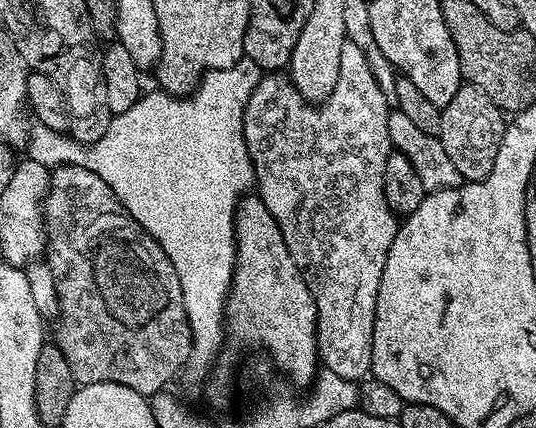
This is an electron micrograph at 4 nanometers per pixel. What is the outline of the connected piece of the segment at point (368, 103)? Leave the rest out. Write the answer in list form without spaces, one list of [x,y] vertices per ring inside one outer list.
[[[346,41],[341,57],[341,71],[339,80],[326,102],[316,106],[306,102],[305,97],[293,86],[292,81],[284,73],[269,72],[260,80],[256,88],[251,92],[251,100],[247,100],[247,108],[243,116],[243,132],[247,152],[251,156],[253,165],[253,177],[255,190],[267,204],[267,212],[275,216],[275,224],[283,234],[283,240],[287,242],[287,252],[295,260],[295,264],[301,269],[301,275],[305,277],[309,285],[311,296],[315,300],[317,309],[317,356],[322,367],[329,369],[332,376],[343,376],[346,384],[360,383],[372,371],[373,368],[373,321],[375,320],[375,304],[379,292],[379,280],[383,280],[383,266],[387,264],[387,254],[391,252],[393,241],[397,238],[399,225],[398,215],[387,204],[383,176],[385,175],[385,162],[389,159],[391,147],[389,144],[389,116],[391,113],[391,101],[383,94],[376,78],[369,67],[368,56],[355,43]]]

